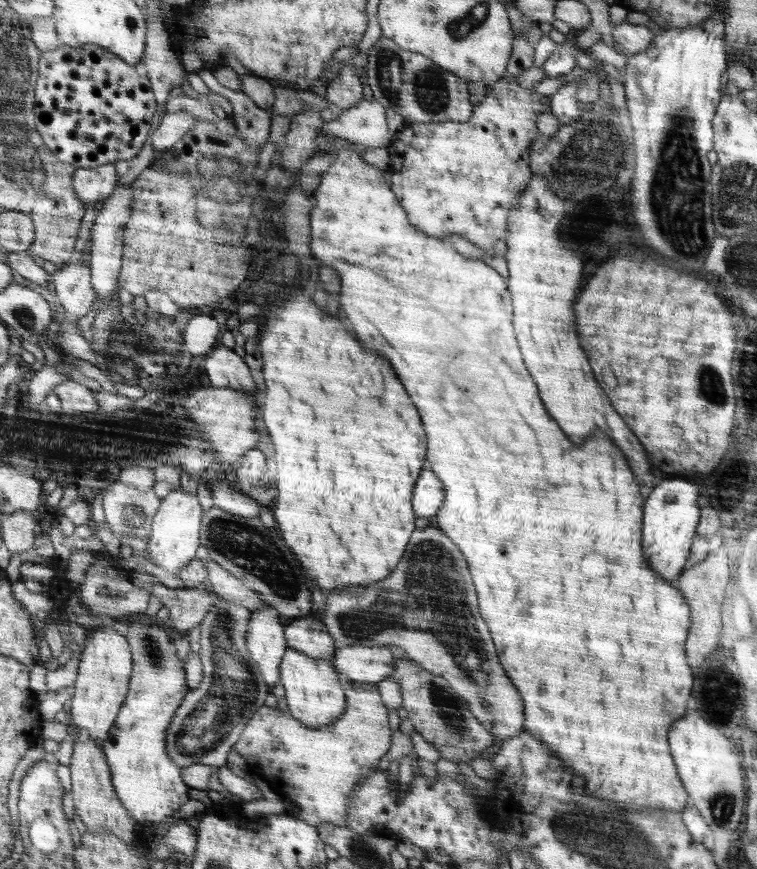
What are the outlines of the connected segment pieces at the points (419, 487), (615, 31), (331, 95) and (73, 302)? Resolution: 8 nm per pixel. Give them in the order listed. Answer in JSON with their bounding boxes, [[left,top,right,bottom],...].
[[412,470,446,516],[610,20,655,55],[326,63,364,110],[51,252,97,316]]

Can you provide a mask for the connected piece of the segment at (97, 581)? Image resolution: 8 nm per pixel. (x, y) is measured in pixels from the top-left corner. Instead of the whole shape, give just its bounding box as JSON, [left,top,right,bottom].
[78,555,150,620]

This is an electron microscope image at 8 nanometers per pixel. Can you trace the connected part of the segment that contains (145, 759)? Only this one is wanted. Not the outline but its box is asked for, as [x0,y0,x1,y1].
[102,618,190,823]

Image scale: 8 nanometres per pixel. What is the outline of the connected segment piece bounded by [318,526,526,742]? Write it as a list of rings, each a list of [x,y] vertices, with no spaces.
[[[425,527],[422,530],[415,530],[412,534],[412,546],[408,546],[408,554],[404,554],[404,562],[400,562],[400,570],[394,570],[396,574],[389,574],[382,581],[373,582],[368,585],[356,585],[345,586],[342,590],[333,589],[330,592],[326,592],[326,608],[324,614],[318,616],[321,618],[330,636],[334,639],[335,650],[340,650],[346,646],[367,646],[367,647],[389,647],[400,646],[403,648],[410,658],[410,660],[418,663],[424,667],[427,671],[431,671],[434,674],[440,675],[447,679],[450,685],[456,690],[457,694],[467,703],[467,707],[470,708],[471,714],[482,724],[487,731],[490,731],[495,736],[496,742],[499,740],[512,739],[518,737],[522,726],[524,725],[524,704],[523,694],[521,694],[518,687],[514,683],[510,682],[504,667],[498,662],[498,653],[495,649],[495,644],[492,644],[490,631],[488,625],[482,620],[481,614],[478,614],[478,607],[476,606],[476,592],[474,592],[474,586],[472,586],[472,580],[470,580],[470,574],[468,574],[468,566],[466,566],[466,557],[464,554],[460,554],[458,546],[455,542],[448,538],[442,530],[438,527]]]

